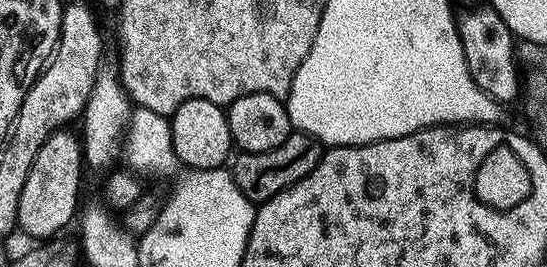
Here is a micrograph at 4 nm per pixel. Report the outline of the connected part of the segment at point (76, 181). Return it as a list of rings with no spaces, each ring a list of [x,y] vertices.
[[[70,129],[53,131],[40,145],[40,153],[36,153],[36,161],[32,161],[32,169],[28,173],[28,181],[24,181],[24,189],[20,193],[17,226],[34,241],[46,241],[57,231],[62,231],[70,222],[75,222],[80,211],[78,190],[82,187],[82,167],[84,168],[84,152],[81,138]]]

